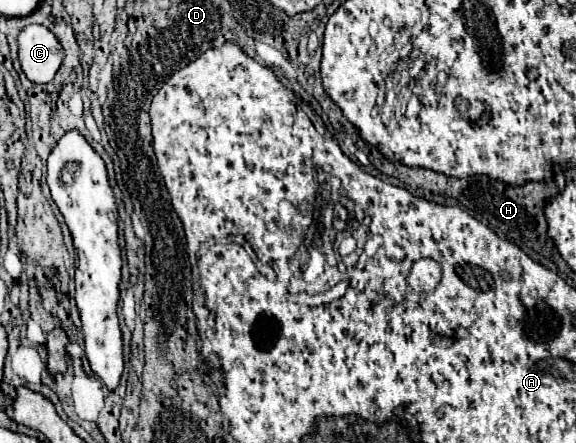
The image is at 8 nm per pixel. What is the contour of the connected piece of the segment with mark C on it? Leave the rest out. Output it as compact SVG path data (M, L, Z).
M27 25L19 37L19 65L31 83L49 83L63 61L57 37L43 25Z

